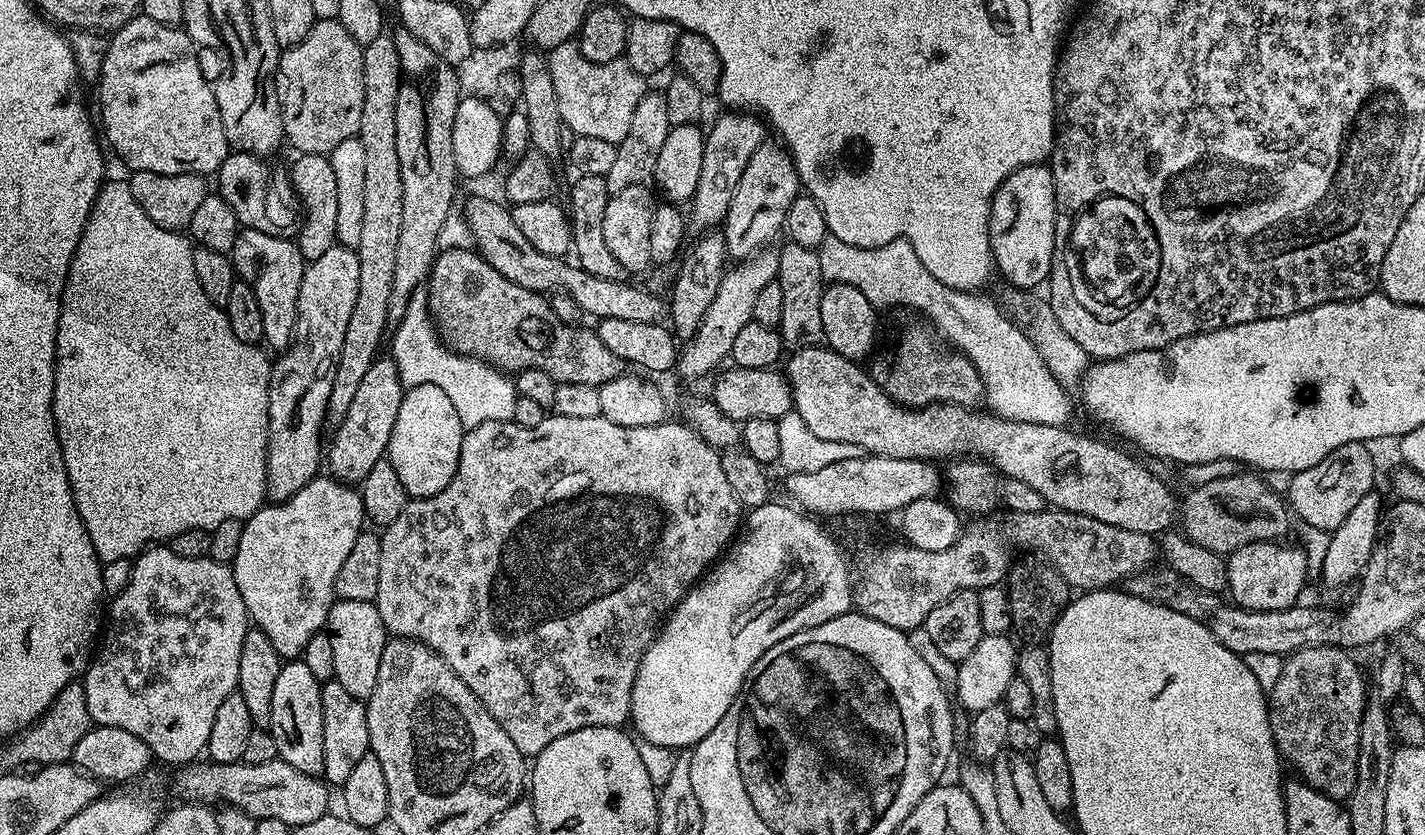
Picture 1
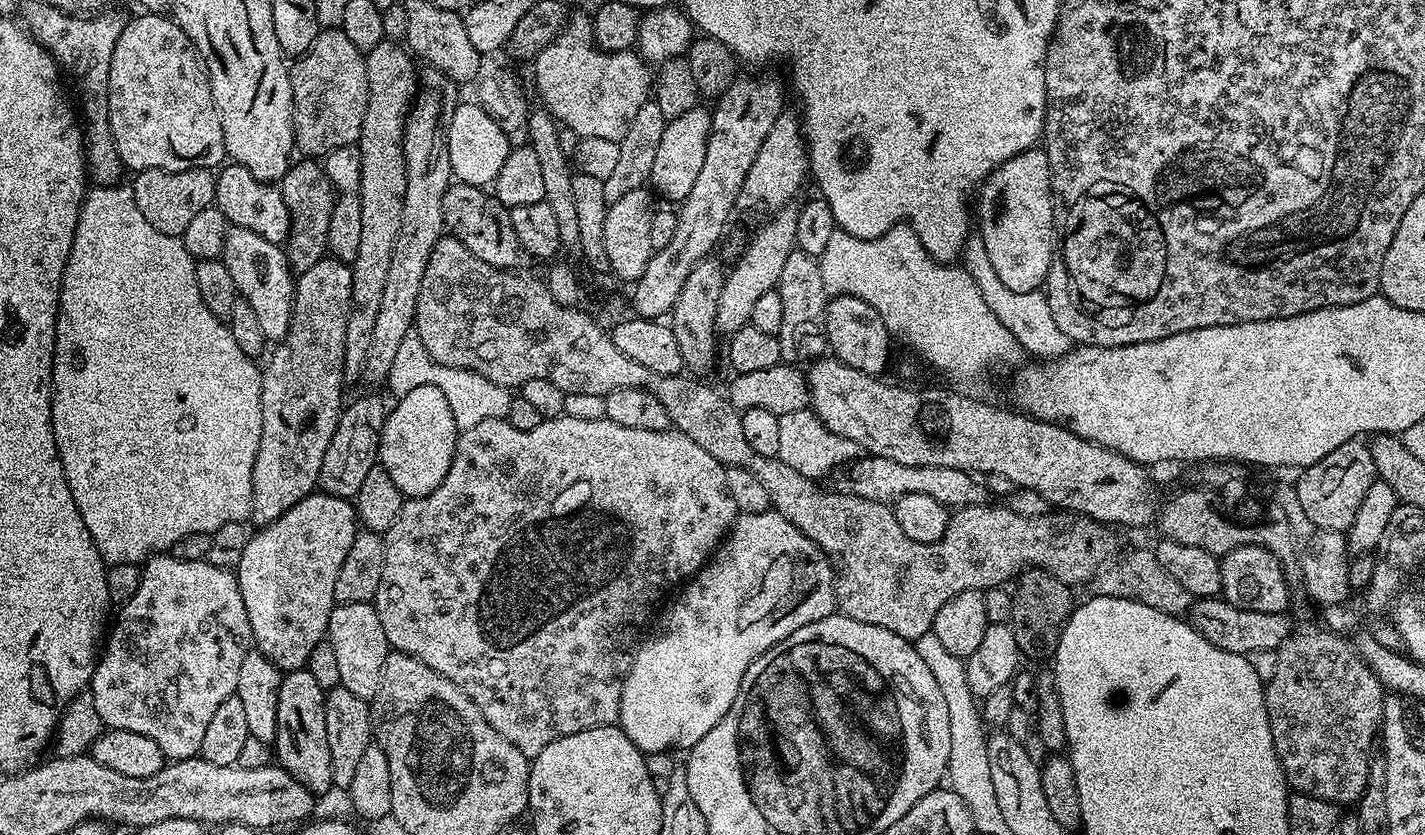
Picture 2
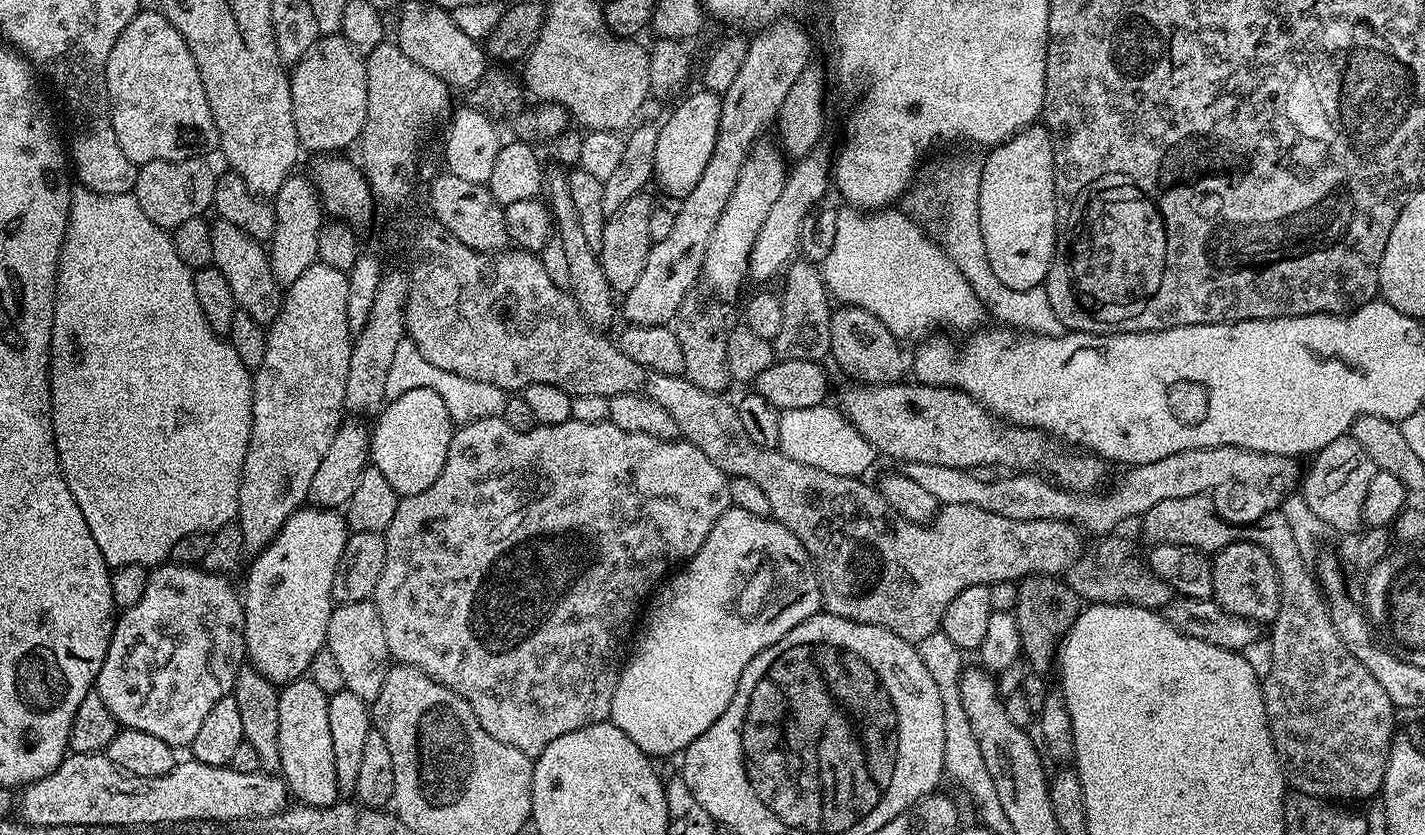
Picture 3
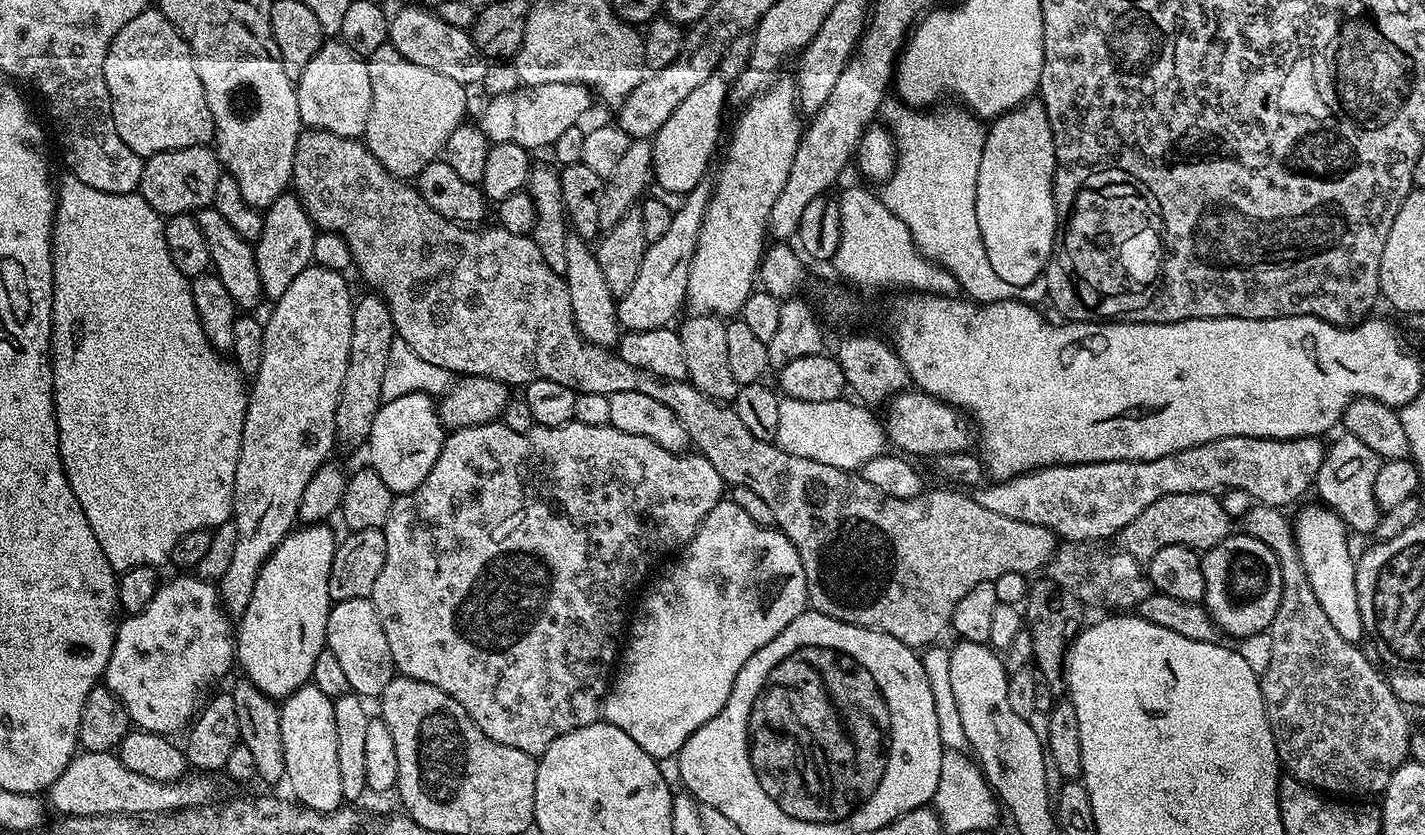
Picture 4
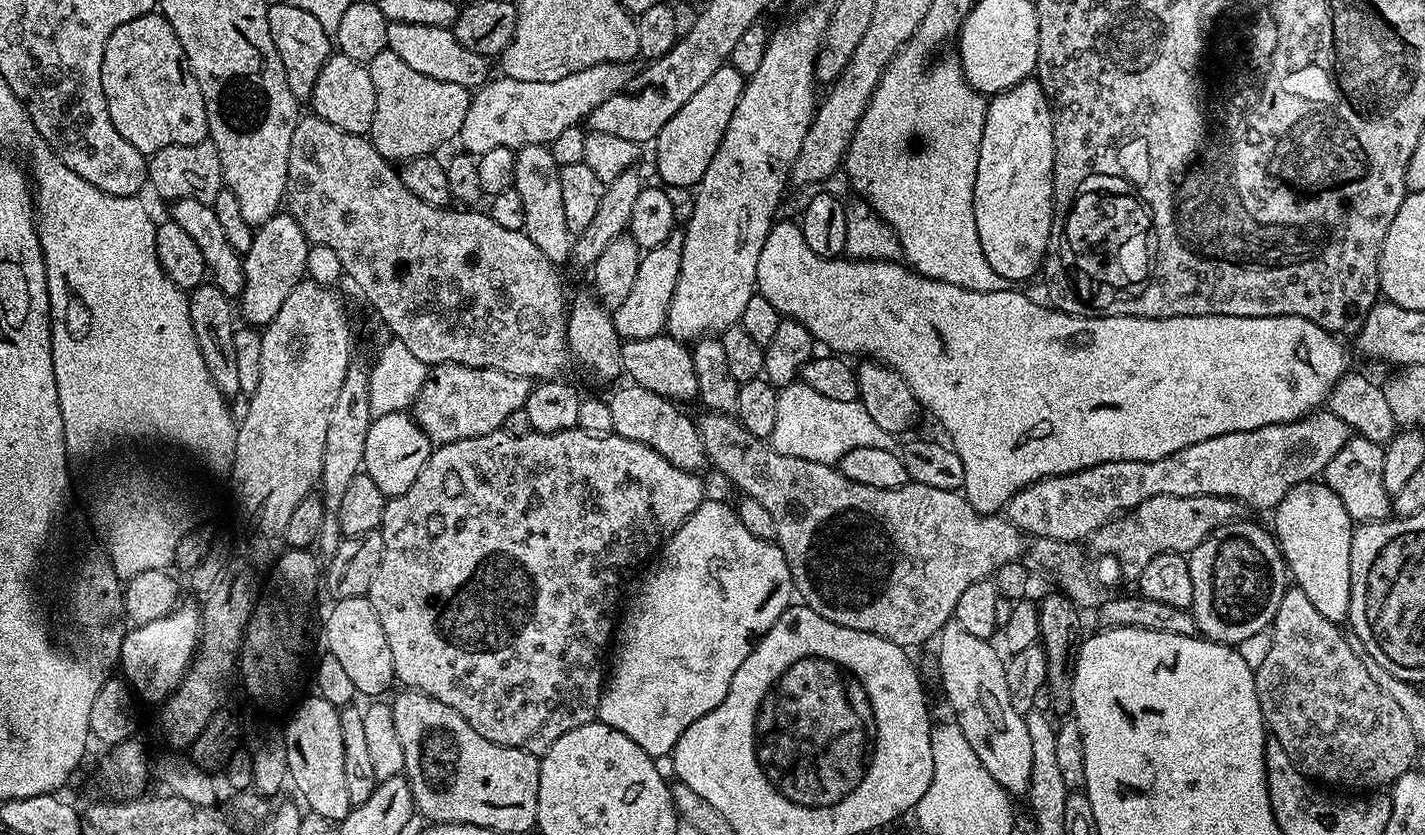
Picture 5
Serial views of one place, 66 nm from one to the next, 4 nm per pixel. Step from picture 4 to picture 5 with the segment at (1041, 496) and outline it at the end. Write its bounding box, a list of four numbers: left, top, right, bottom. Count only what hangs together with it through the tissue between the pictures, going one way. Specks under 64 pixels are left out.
[1006,410,1350,542]

